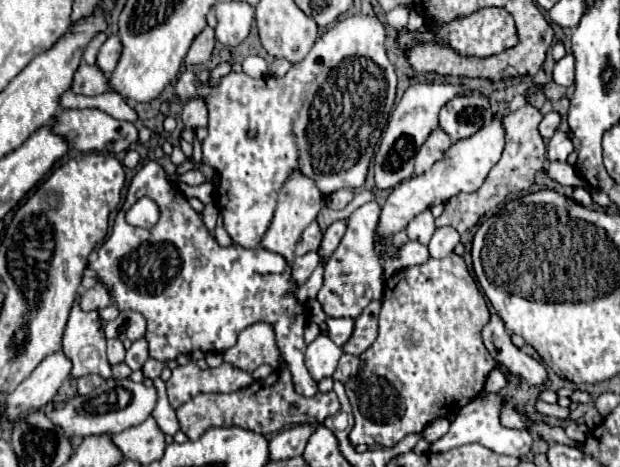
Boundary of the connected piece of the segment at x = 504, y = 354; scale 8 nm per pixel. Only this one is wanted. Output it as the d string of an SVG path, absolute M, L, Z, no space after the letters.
M490 315L488 325L482 329L482 341L488 349L488 353L494 357L494 361L510 371L512 375L518 375L526 379L532 385L542 385L546 381L546 369L530 355L522 353L510 339L510 333L506 331L504 323L498 315Z

